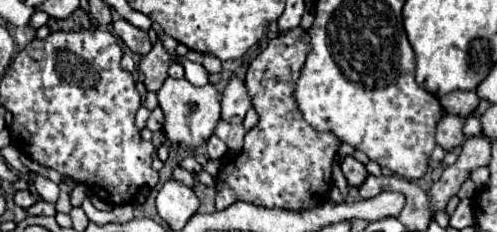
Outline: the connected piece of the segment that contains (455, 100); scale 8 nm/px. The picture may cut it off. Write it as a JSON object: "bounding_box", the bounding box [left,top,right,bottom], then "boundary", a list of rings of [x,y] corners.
{"bounding_box":[440,92,480,116],"boundary":[[[450,92],[440,98],[440,104],[448,114],[470,116],[474,108],[480,104],[480,98],[476,92]]]}

